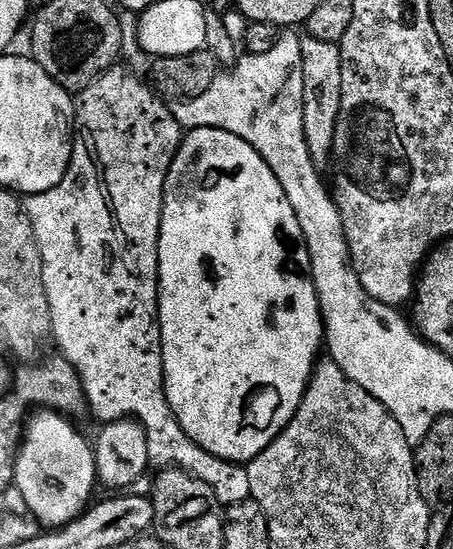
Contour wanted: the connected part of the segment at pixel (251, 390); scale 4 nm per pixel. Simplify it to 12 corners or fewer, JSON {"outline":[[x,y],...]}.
{"outline":[[181,139],[164,187],[165,396],[247,465],[326,344],[262,154]]}

